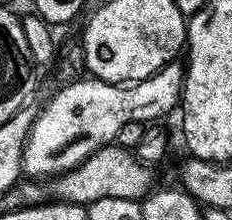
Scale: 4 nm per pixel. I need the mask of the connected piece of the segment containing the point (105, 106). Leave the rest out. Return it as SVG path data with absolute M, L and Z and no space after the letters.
M172 62L161 66L149 78L110 84L107 80L75 78L47 105L38 109L25 146L23 147L23 172L31 178L50 178L83 164L98 148L106 148L117 138L117 130L125 122L144 126L162 121L171 111L178 109L183 94L182 63Z

